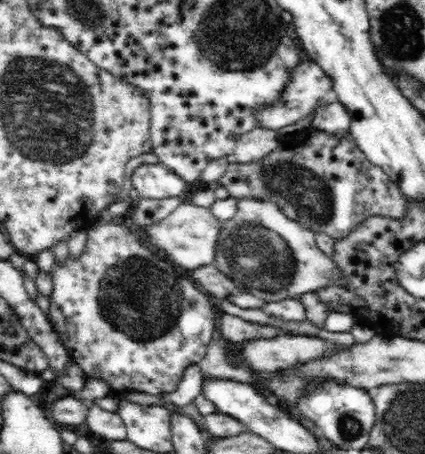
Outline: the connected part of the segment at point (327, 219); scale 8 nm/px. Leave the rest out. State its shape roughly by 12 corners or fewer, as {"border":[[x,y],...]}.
{"border":[[350,133],[227,163],[229,197],[336,240],[405,195]]}

